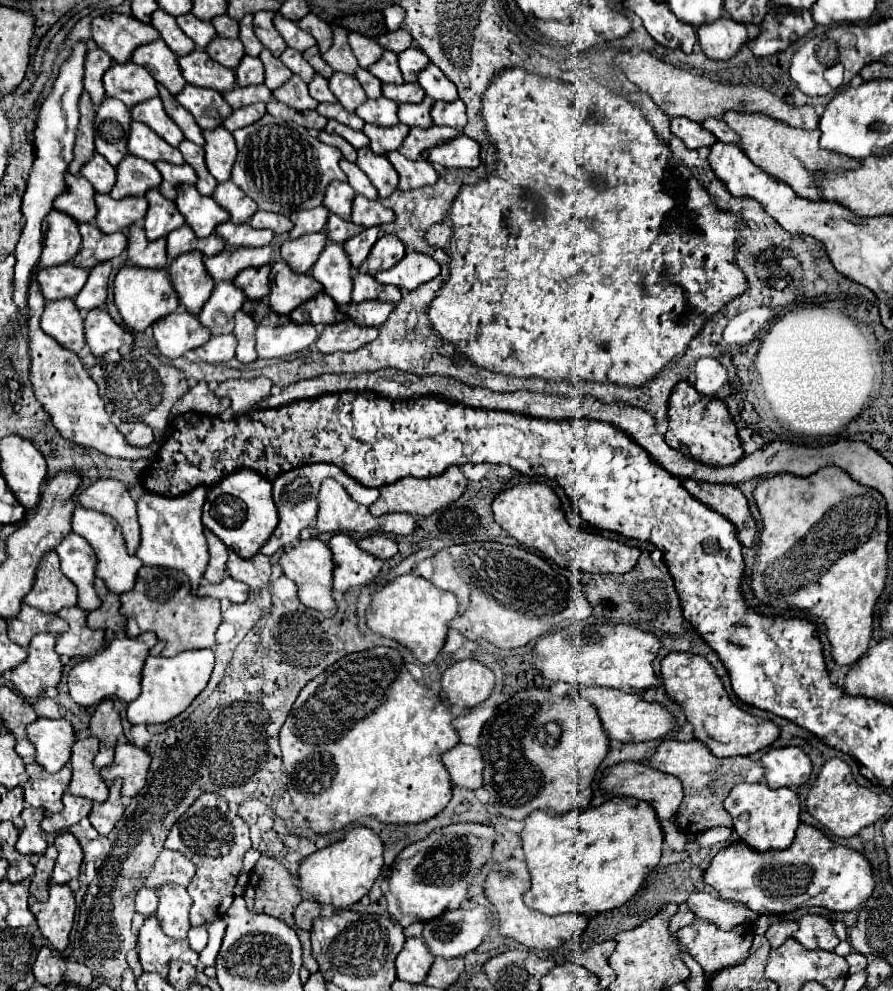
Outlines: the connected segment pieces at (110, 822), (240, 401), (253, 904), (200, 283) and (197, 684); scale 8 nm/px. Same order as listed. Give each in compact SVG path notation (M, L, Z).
M115 780L109 788L109 798L101 804L95 804L89 820L93 824L93 828L105 836L113 830L113 826L117 824L117 820L123 816L123 804L121 804L121 780Z
M253 378L253 380L225 380L217 386L215 394L219 398L227 396L231 400L231 410L235 414L245 414L253 404L259 404L263 398L271 394L269 378Z
M261 854L261 858L259 858L257 864L253 866L253 870L249 872L249 886L247 886L247 892L245 892L245 902L247 902L247 908L249 908L249 910L275 916L275 918L283 920L287 926L291 926L291 928L297 932L297 936L299 936L299 940L301 940L301 946L303 946L303 966L305 966L309 972L317 972L317 962L315 962L315 958L311 956L309 932L299 930L297 924L293 922L293 908L301 902L301 894L299 894L297 880L291 876L291 872L289 872L279 860L271 858L271 856L267 856L267 854Z
M187 252L177 256L169 266L171 284L181 304L191 314L199 314L213 292L213 278L205 272L201 252Z
M185 650L171 658L149 656L143 666L141 694L137 700L129 702L127 718L131 724L163 724L177 714L181 714L195 696L207 686L207 680L213 670L213 652L205 650Z

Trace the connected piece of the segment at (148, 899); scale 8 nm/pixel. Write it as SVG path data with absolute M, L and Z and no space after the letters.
M143 886L135 896L135 910L143 916L151 916L157 910L157 888Z

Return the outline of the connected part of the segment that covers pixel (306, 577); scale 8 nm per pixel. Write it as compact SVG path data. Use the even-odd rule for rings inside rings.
M309 538L309 540L301 540L297 546L293 546L289 552L285 552L279 560L283 572L287 578L291 578L297 588L299 588L299 600L313 610L323 612L325 618L333 618L337 614L337 604L331 596L333 590L333 554L329 550L329 546L317 538Z

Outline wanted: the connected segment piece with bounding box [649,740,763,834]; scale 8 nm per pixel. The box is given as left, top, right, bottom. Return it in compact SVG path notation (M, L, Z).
M663 740L657 748L657 752L651 756L649 766L657 768L665 774L673 774L683 782L685 798L675 814L675 822L687 834L705 832L715 826L731 826L731 816L723 808L723 800L727 798L731 788L741 782L761 782L763 780L763 766L755 764L749 756L717 758L699 740L691 740L691 742Z

